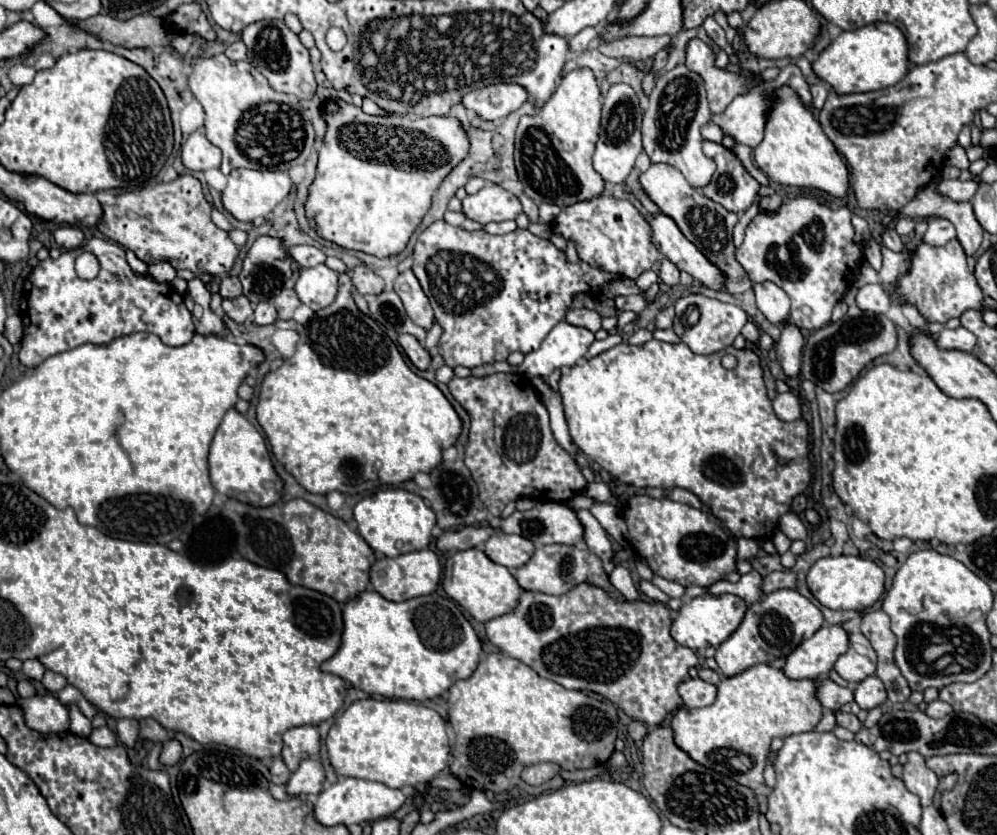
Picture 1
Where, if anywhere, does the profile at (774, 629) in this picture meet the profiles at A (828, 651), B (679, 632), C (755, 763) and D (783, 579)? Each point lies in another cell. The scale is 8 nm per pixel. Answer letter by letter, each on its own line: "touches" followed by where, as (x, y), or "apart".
A: touches (804, 639)
B: touches (736, 627)
C: touches (746, 669)
D: touches (781, 588)

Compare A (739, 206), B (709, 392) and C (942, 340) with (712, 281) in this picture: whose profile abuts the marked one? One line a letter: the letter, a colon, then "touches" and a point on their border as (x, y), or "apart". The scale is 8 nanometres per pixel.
A: apart
B: apart
C: apart

